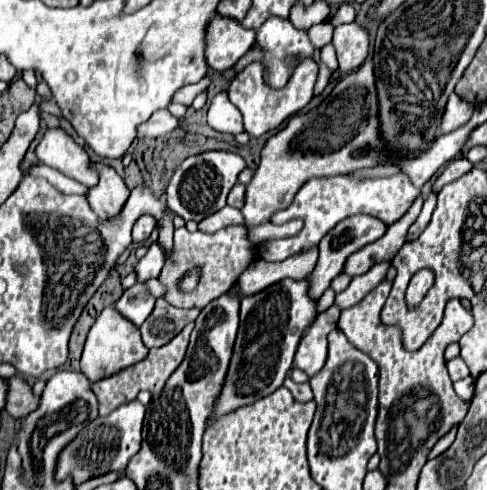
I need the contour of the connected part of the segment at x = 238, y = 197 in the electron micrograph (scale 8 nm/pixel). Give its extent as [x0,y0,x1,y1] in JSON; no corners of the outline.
[228,184,246,208]

